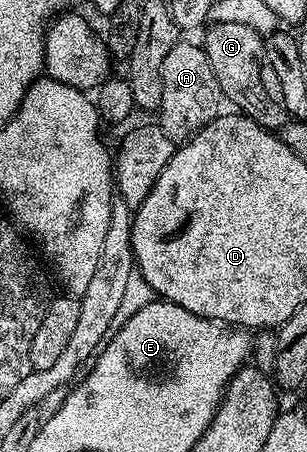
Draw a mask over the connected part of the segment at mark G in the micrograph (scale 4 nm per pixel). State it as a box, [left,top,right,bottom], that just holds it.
[201,22,289,132]

